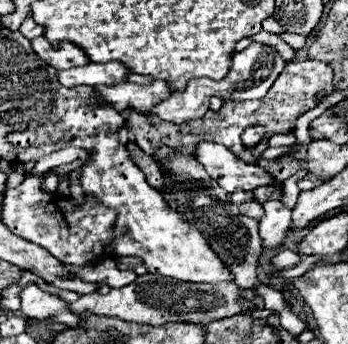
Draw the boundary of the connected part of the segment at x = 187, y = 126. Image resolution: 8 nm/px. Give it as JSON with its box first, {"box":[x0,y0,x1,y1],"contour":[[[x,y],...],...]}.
{"box":[126,61,332,161],"contour":[[[290,61],[286,63],[286,69],[278,75],[278,79],[274,81],[274,85],[270,87],[270,93],[266,93],[264,99],[258,101],[224,101],[224,105],[220,107],[220,111],[208,111],[204,117],[182,123],[182,125],[174,125],[174,123],[160,123],[158,127],[152,127],[146,121],[146,115],[138,113],[136,109],[126,109],[126,127],[130,131],[134,131],[136,135],[136,143],[138,147],[142,147],[148,155],[154,153],[154,149],[158,145],[170,145],[170,147],[182,147],[186,151],[194,151],[194,145],[198,141],[216,141],[220,145],[226,145],[230,151],[234,151],[234,155],[242,157],[244,161],[256,161],[260,157],[260,153],[266,149],[266,141],[260,141],[256,147],[248,149],[240,135],[244,133],[244,127],[248,125],[262,125],[266,129],[266,135],[274,135],[274,133],[290,133],[294,131],[296,125],[296,117],[306,113],[308,109],[316,107],[318,103],[314,101],[316,93],[330,93],[332,91],[332,73],[330,73],[330,65],[322,63],[322,61]]]}

